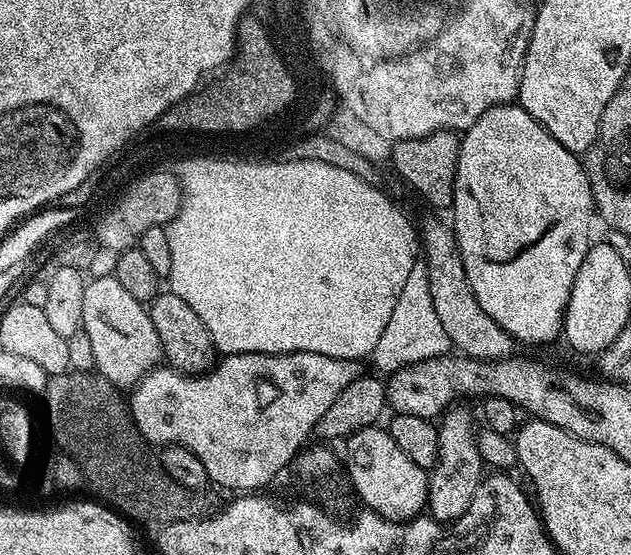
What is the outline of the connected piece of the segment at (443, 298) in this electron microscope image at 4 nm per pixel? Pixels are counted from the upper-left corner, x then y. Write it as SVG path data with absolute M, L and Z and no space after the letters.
M431 224L421 232L421 244L426 248L424 259L429 272L429 291L435 313L452 345L462 354L476 360L499 360L508 357L515 341L480 308L476 295L465 276L464 263L456 244L454 231L447 225Z

